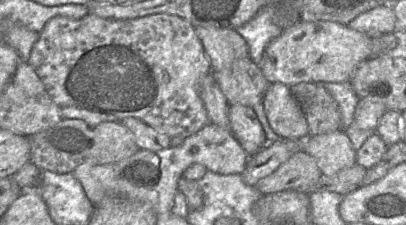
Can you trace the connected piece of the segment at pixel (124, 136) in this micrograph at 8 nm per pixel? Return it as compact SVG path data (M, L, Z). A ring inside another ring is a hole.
M64 119L46 130L28 136L30 162L42 171L71 173L82 164L105 165L134 155L139 147L133 134L118 121L89 124L79 119Z

